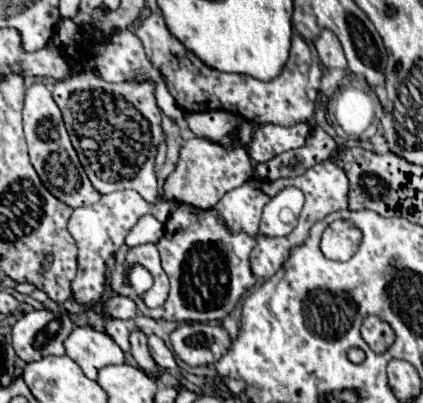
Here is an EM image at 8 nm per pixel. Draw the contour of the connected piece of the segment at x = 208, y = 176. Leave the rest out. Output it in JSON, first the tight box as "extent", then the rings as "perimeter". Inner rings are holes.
{"extent":[164,120,252,208],"perimeter":[[[238,120],[236,126],[236,146],[224,148],[208,138],[194,137],[180,148],[178,168],[170,174],[164,184],[164,198],[178,200],[184,204],[194,204],[198,208],[214,208],[216,202],[236,186],[244,184],[252,176],[252,164],[246,154],[246,144],[252,138],[252,126],[246,120]]]}

